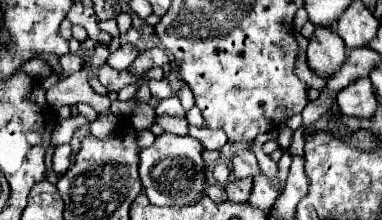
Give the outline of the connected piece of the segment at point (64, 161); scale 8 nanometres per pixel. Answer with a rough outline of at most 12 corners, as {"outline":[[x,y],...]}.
{"outline":[[72,147],[54,149],[54,173],[62,175],[72,163]]}

